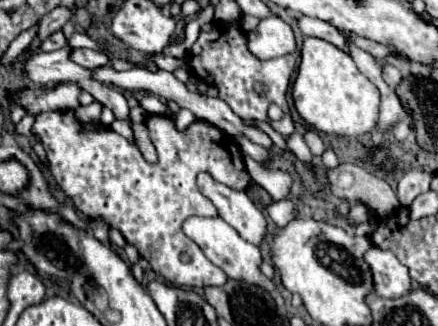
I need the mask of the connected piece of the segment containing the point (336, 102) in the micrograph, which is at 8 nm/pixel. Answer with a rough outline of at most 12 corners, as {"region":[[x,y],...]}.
{"region":[[304,37],[292,87],[300,117],[356,137],[380,93],[348,53]]}

